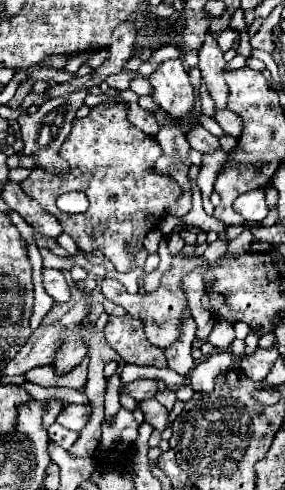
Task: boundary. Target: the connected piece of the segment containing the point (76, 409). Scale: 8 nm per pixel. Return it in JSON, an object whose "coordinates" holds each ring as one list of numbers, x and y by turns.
{"coordinates":[[68,404,56,418,68,430,82,430,90,418,90,406,86,404]]}

